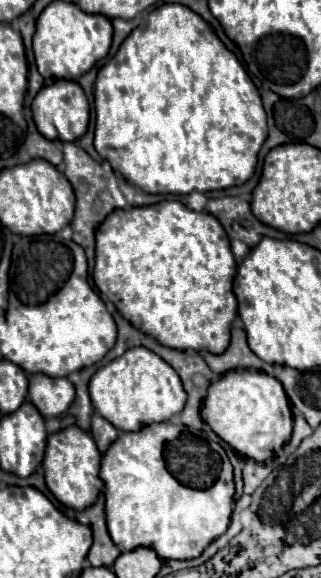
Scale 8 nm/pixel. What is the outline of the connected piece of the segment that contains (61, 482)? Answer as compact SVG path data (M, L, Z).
M69 426L65 430L49 434L47 452L43 458L45 482L51 494L63 506L83 510L97 500L99 492L103 490L103 480L99 478L99 464L101 464L101 454L89 432L81 430L79 426Z

